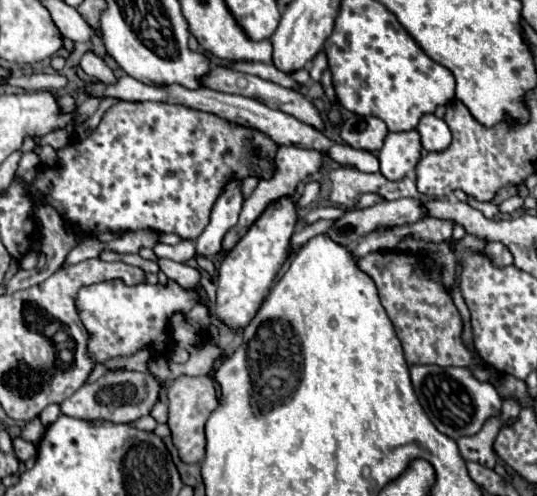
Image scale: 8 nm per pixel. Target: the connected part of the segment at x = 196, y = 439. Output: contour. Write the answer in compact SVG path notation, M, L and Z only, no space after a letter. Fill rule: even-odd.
M179 375L175 381L169 383L169 429L175 447L179 449L179 455L185 463L199 463L205 459L205 421L209 419L209 413L217 409L217 393L213 381L205 377L189 377Z

